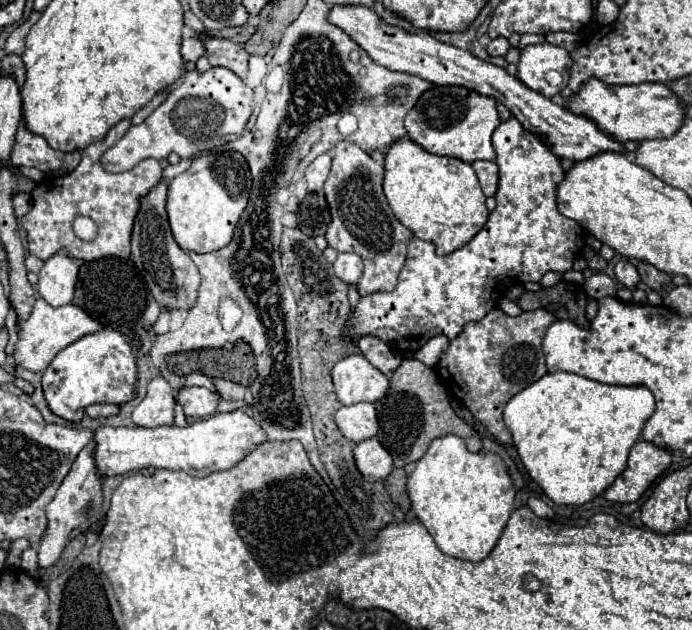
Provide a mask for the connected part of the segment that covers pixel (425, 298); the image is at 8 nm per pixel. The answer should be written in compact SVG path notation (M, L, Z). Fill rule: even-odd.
M509 118L507 122L503 122L503 124L497 126L497 130L493 132L493 146L495 146L495 150L497 150L497 160L495 160L495 162L497 162L497 166L499 166L499 190L497 190L497 196L495 196L497 208L491 212L491 216L489 216L487 224L483 226L483 230L481 230L469 244L465 244L463 248L459 248L459 250L455 250L455 252L451 252L451 254L447 254L447 256L437 256L437 254L435 254L435 246L433 246L431 242L423 242L423 240L419 240L419 238L413 236L411 242L409 242L407 260L405 260L405 266L403 266L403 270L401 270L401 274L399 274L399 284L395 286L395 290L391 290L391 292L373 292L373 294L361 296L359 302L357 302L357 306L351 310L351 316L349 316L349 320L347 320L347 332L343 332L343 336L355 338L355 340L359 340L359 336L377 336L379 340L383 340L383 342L385 342L389 348L393 348L393 350L399 350L399 352L417 352L419 348L423 348L423 346L427 344L429 338L435 338L435 336L441 336L441 334L443 334L443 336L447 336L449 340L455 340L455 338L463 332L465 324L483 320L485 314L489 314L489 312L499 304L499 300L501 300L501 296L503 296L503 288L509 284L509 280L511 280L511 282L513 282L513 280L517 280L517 282L539 282L547 272L563 274L563 272L571 270L575 258L581 256L581 250L583 250L583 246L585 246L585 240L583 240L583 238L585 238L585 230L583 230L575 220L569 220L569 218L565 218L563 214L557 212L555 188L557 188L557 184L563 180L563 174L565 174L563 168L561 168L561 164L559 164L559 158L557 158L557 156L549 150L549 146L543 144L537 136L533 136L531 132L523 132L521 124L519 124L515 118Z

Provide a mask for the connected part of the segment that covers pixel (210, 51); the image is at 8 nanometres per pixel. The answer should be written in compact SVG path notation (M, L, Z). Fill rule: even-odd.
M201 34L199 40L203 40L205 56L207 56L211 66L229 68L239 78L247 76L249 54L245 52L245 48L241 44L235 44L227 38L221 38L221 36L209 36L209 34Z

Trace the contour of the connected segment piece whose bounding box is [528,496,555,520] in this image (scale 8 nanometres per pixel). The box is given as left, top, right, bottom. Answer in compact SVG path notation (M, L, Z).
M534 496L531 497L528 500L528 506L531 510L533 510L533 513L540 518L553 520L555 517L554 510L540 498Z

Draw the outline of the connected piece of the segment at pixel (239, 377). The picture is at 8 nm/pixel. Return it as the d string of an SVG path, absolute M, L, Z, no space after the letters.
M237 342L231 352L223 348L219 350L207 348L207 350L171 354L167 364L169 372L177 376L201 372L209 378L223 378L243 386L251 386L257 380L255 356L245 342Z

